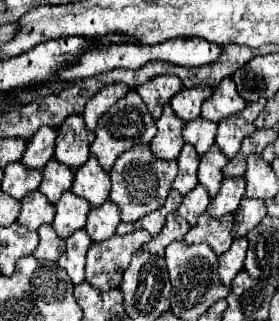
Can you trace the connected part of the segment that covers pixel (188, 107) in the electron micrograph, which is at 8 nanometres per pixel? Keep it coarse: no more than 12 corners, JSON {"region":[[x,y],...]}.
{"region":[[212,86],[182,88],[170,106],[184,122],[200,116]]}

